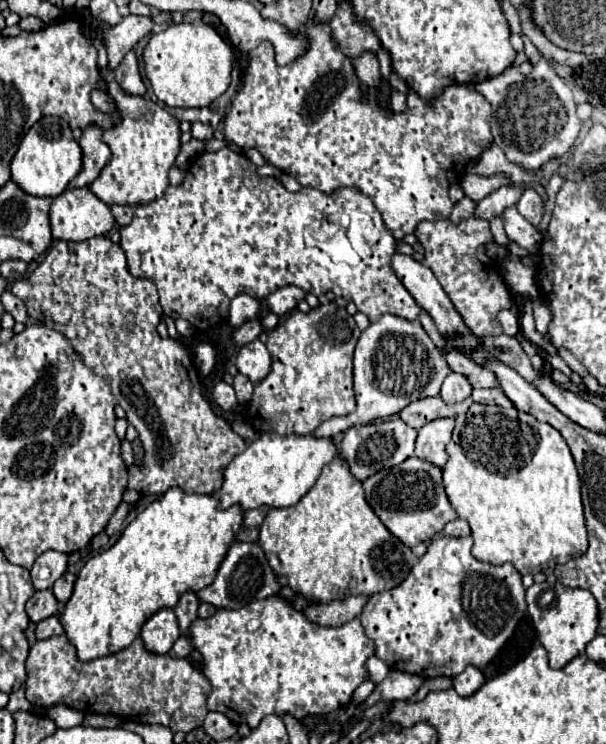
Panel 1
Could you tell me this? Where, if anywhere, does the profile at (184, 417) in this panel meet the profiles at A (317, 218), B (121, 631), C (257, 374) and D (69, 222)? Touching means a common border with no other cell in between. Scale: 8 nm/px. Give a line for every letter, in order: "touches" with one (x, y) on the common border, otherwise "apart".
A: touches (142, 277)
B: touches (188, 492)
C: apart
D: touches (79, 240)

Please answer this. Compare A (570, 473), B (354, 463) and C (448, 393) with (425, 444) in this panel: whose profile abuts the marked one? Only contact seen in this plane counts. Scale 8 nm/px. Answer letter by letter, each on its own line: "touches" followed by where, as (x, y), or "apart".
A: touches (448, 443)
B: touches (414, 442)
C: apart

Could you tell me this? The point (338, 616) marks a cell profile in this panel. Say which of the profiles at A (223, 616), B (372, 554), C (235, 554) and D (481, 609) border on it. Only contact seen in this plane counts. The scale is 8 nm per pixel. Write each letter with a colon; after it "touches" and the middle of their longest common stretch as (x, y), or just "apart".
A: touches (326, 626)
B: touches (340, 599)
C: apart
D: touches (362, 607)

